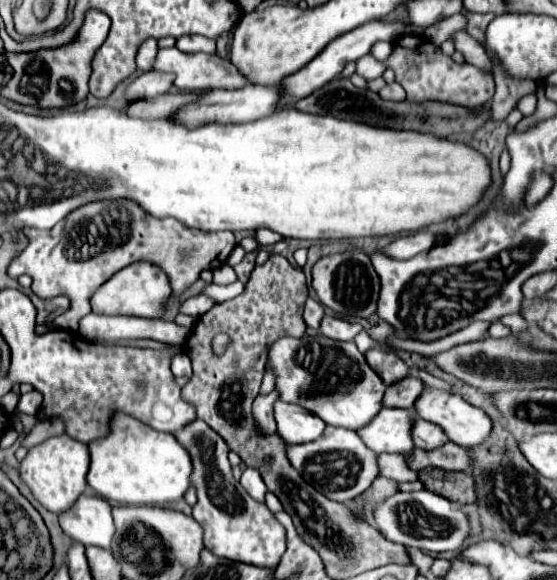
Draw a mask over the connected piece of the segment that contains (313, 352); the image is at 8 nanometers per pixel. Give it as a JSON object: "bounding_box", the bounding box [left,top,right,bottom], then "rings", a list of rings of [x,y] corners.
{"bounding_box":[268,334,386,430],"rings":[[[322,334],[310,338],[280,338],[270,346],[268,362],[276,370],[280,400],[318,414],[330,426],[360,430],[382,410],[386,384],[374,374],[354,342],[338,342]]]}

